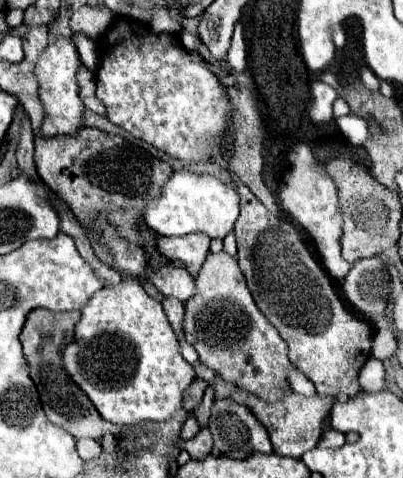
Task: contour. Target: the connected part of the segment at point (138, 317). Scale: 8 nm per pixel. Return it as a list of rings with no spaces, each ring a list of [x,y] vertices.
[[[125,277],[113,287],[103,287],[93,293],[81,309],[81,319],[75,325],[73,343],[63,349],[63,367],[79,389],[91,399],[105,421],[131,425],[141,421],[167,421],[181,409],[181,395],[195,379],[193,367],[179,355],[177,337],[157,299],[149,297],[135,277]]]

